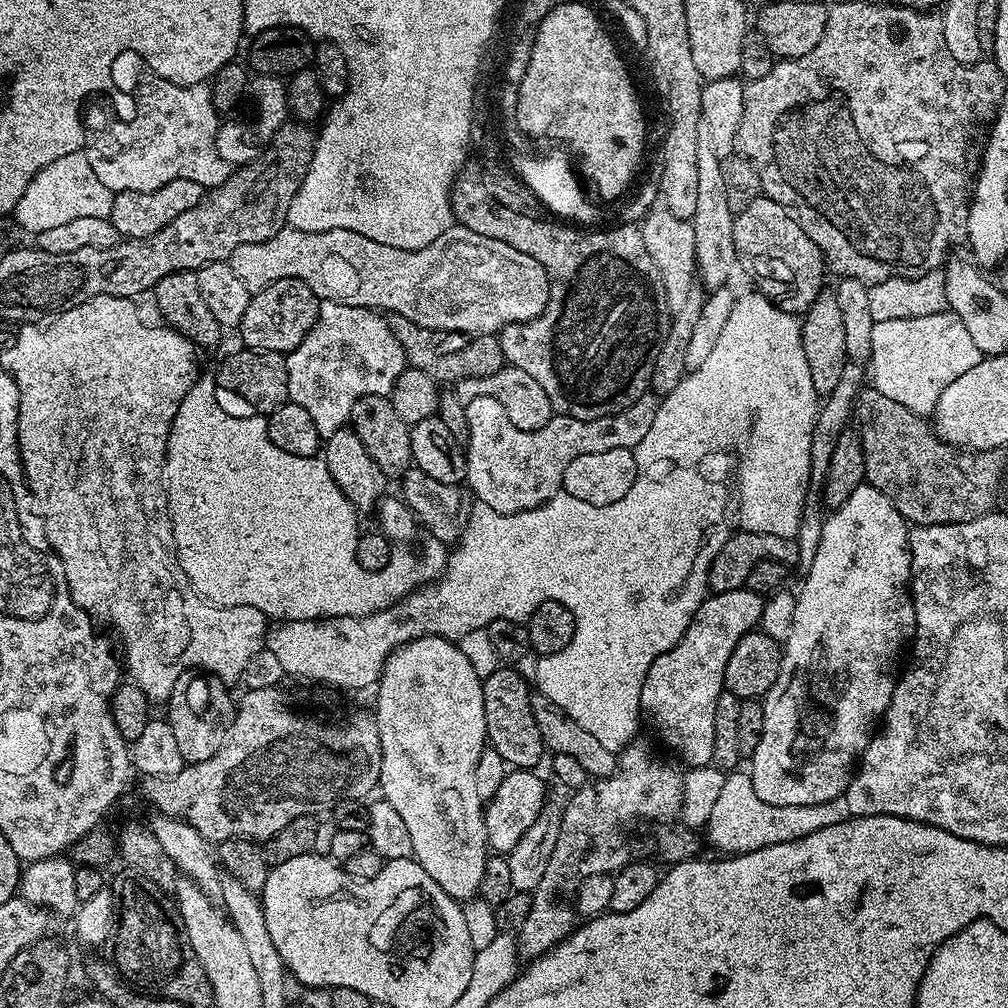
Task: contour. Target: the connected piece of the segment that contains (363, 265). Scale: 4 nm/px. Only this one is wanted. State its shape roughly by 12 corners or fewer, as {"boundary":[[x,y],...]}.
{"boundary":[[286,226],[238,246],[249,290],[430,330],[496,334],[538,318],[530,254],[459,226],[417,252],[354,230]]}

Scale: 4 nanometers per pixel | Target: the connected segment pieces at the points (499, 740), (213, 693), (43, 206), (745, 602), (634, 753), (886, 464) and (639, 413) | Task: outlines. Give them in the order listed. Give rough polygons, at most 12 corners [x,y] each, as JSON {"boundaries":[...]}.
{"boundaries":[[[512,666],[483,677],[487,743],[532,770],[546,749],[533,689]],[[193,670],[166,701],[185,764],[226,742],[229,685]],[[83,151],[34,176],[13,217],[25,233],[108,217],[113,193]],[[748,587],[705,595],[654,658],[640,711],[688,763],[711,765],[734,646],[759,625]],[[646,745],[563,805],[518,931],[543,956],[577,927],[576,895],[629,863],[626,831],[679,817],[684,781]],[[875,386],[856,395],[865,481],[909,525],[997,507],[993,453],[955,448]],[[498,398],[465,405],[467,487],[502,514],[562,488],[578,454],[636,449],[660,400],[518,430]]]}

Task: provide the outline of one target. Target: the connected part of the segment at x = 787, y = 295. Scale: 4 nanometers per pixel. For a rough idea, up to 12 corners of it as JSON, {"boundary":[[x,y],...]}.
{"boundary":[[761,194],[734,216],[734,250],[755,291],[803,314],[824,256]]}

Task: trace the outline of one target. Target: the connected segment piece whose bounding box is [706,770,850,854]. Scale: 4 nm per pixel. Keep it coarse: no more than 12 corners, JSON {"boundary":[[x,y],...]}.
{"boundary":[[733,770],[706,825],[721,853],[753,852],[850,819],[844,795],[770,806]]}

